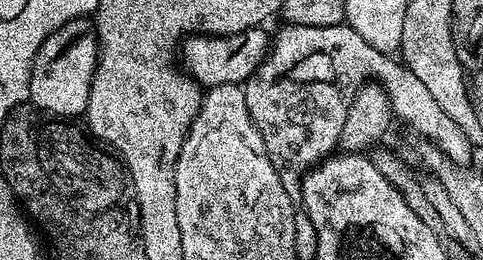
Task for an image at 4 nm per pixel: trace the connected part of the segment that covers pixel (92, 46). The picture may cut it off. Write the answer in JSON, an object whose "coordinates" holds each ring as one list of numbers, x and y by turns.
{"coordinates":[[87,17,70,20,58,32,54,32,38,48,38,56,32,65,32,75,30,76,30,88,28,96,31,105,37,106,39,110,44,110,53,116,59,116,65,120,76,120,87,111,90,100,90,84,94,80,96,63,100,61,100,43,96,36,93,23]]}

